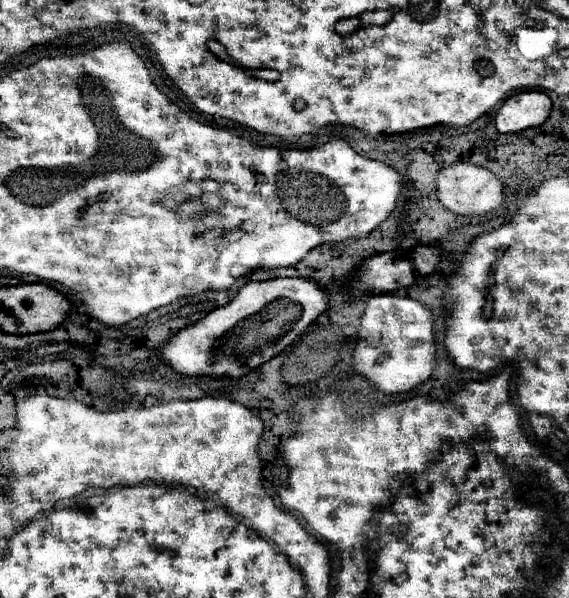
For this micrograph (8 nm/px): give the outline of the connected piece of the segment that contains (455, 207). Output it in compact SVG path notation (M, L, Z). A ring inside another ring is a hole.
M456 162L448 168L442 168L436 178L438 200L454 214L462 216L486 216L500 208L504 202L504 182L490 170L466 162Z

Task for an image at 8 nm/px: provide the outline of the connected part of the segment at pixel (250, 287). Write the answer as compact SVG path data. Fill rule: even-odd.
M312 278L248 282L230 304L172 336L162 348L162 358L184 376L240 378L290 346L328 308L328 300L330 294Z

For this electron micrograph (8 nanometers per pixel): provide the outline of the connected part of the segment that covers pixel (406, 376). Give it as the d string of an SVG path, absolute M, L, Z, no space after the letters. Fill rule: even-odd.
M392 294L370 296L360 326L360 342L352 356L358 374L376 384L384 394L408 392L428 380L436 364L432 310L418 300Z

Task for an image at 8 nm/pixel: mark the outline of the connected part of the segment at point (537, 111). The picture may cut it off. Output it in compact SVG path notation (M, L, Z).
M526 90L510 96L496 112L498 132L520 132L532 126L540 126L552 110L552 102L544 92Z

